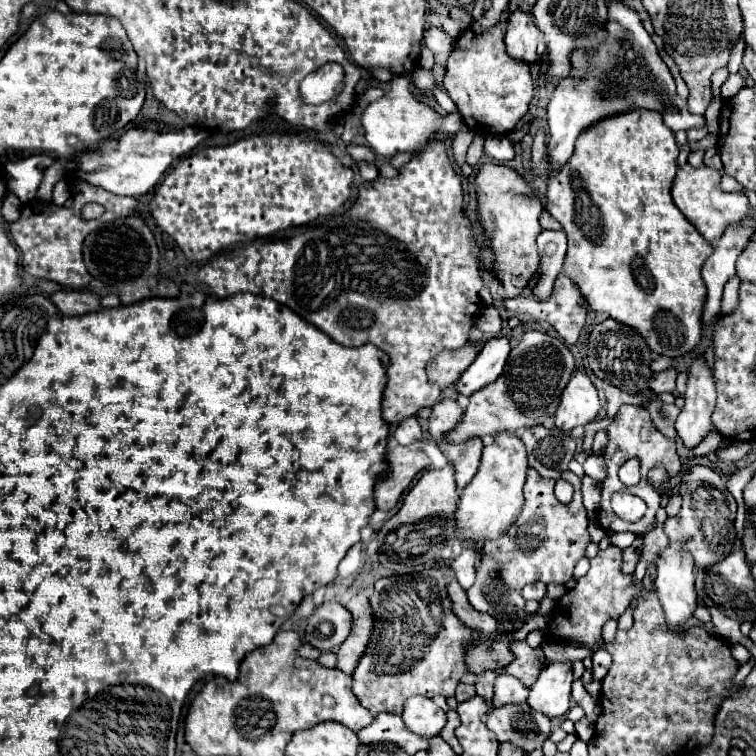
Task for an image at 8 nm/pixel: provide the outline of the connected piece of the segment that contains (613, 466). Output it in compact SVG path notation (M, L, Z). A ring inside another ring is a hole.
M622 405L620 411L616 413L612 425L610 425L606 431L608 431L608 445L606 445L604 453L602 453L602 457L604 457L604 461L606 461L608 471L606 471L606 477L604 477L602 483L600 483L602 503L600 503L598 521L600 521L600 525L602 525L606 531L612 531L612 533L616 533L616 531L644 533L644 531L650 529L650 525L652 525L652 521L654 521L654 517L656 517L656 511L660 509L660 501L662 501L662 497L658 495L658 491L650 491L650 487L646 487L646 471L648 471L654 463L662 463L662 465L668 467L668 471L670 471L672 477L678 475L678 471L680 471L680 467L682 467L682 461L680 461L680 457L678 457L678 453L676 453L676 443L674 443L674 439L664 437L664 435L654 427L654 423L652 423L652 419L650 419L650 413L648 413L644 407L636 407L636 405ZM632 457L638 457L638 459L640 459L640 467L642 467L640 475L644 475L644 479L640 479L636 487L624 487L624 485L620 483L620 479L618 479L618 469L620 469L628 459L632 459ZM616 491L630 491L630 493L638 495L640 499L644 499L644 503L648 505L646 515L644 515L640 521L636 521L636 523L628 523L628 521L624 521L624 519L620 519L620 517L612 511L612 507L610 507L610 497L612 497L612 493L616 493Z

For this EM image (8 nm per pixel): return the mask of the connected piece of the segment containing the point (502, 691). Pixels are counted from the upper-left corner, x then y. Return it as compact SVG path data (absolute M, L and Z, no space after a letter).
M502 673L494 681L494 707L500 707L502 703L520 703L528 699L528 687L518 681L516 677Z

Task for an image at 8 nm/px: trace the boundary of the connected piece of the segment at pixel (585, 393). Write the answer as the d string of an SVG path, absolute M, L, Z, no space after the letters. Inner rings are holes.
M576 371L562 391L554 423L560 431L572 431L578 425L590 423L598 415L598 409L600 401L596 387L586 373Z

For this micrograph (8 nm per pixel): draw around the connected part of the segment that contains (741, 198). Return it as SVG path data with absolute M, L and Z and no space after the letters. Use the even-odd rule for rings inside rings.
M684 165L678 169L672 183L672 199L676 207L686 215L686 219L700 231L706 241L716 241L728 223L744 219L750 215L750 205L744 193L726 193L720 189L720 173L712 167Z

